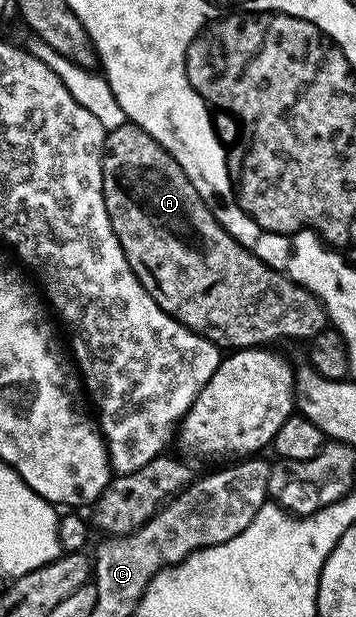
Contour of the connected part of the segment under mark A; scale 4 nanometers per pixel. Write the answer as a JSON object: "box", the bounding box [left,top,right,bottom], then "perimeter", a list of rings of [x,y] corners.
{"box":[102,123,328,351],"perimeter":[[[127,123],[107,132],[106,144],[102,154],[102,190],[104,191],[104,203],[108,211],[108,219],[112,223],[112,231],[128,259],[128,267],[132,267],[132,271],[136,275],[136,279],[140,279],[144,291],[148,291],[148,295],[152,295],[152,299],[156,299],[156,303],[162,310],[168,316],[176,318],[180,324],[188,327],[193,333],[202,334],[211,343],[221,347],[223,350],[237,351],[262,347],[267,343],[274,343],[270,341],[280,340],[281,337],[303,337],[303,339],[309,339],[315,337],[321,329],[327,328],[328,318],[326,316],[326,308],[322,306],[322,300],[316,295],[312,295],[303,285],[298,285],[290,277],[285,277],[284,274],[278,273],[270,266],[264,264],[255,253],[251,253],[249,249],[243,247],[214,218],[212,211],[206,205],[206,200],[198,194],[196,187],[192,187],[192,183],[188,179],[188,175],[180,167],[180,163],[176,163],[176,159],[171,153],[160,143],[156,143],[156,139],[152,139],[152,135],[148,135],[148,131],[144,131],[139,125]]]}

